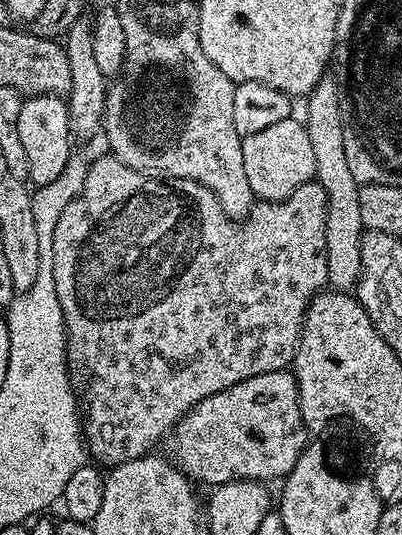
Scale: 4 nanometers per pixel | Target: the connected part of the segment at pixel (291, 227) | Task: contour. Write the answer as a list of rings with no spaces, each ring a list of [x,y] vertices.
[[[96,156],[85,175],[83,190],[75,196],[73,203],[69,203],[69,207],[65,207],[65,211],[61,211],[61,219],[57,219],[57,227],[53,231],[53,279],[57,283],[57,299],[61,303],[61,315],[67,332],[67,363],[72,370],[79,369],[83,376],[81,428],[85,449],[92,462],[114,467],[146,457],[189,410],[203,399],[209,399],[209,395],[217,395],[217,391],[225,391],[253,375],[287,369],[294,362],[303,318],[307,316],[307,304],[327,285],[326,206],[325,191],[313,179],[309,183],[301,183],[301,187],[297,187],[297,191],[293,191],[293,195],[284,201],[256,200],[246,217],[236,219],[223,212],[213,191],[193,179],[152,175],[141,169],[125,167],[125,163],[113,156]]]

